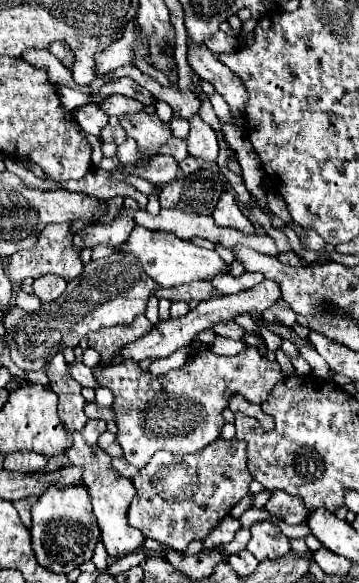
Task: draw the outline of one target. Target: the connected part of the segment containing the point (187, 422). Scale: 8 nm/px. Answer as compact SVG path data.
M246 345L246 349L234 357L216 355L206 347L200 355L192 355L184 367L154 377L136 361L124 361L122 365L104 369L94 367L92 375L100 387L108 387L114 393L112 411L116 413L118 443L124 451L124 459L138 469L142 469L156 451L194 453L214 443L224 425L220 413L228 407L234 393L262 405L272 387L282 379L278 361L262 359L252 345Z

